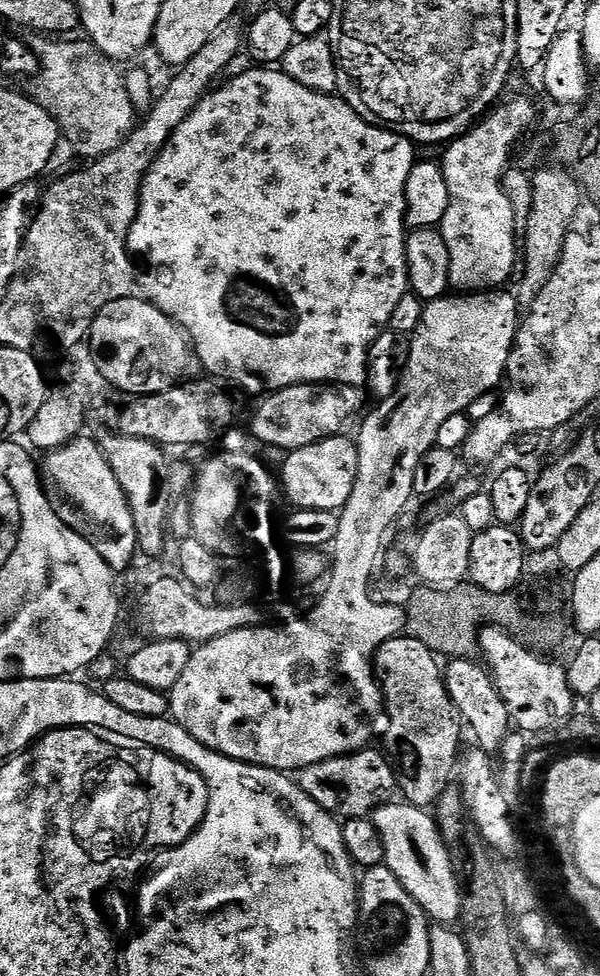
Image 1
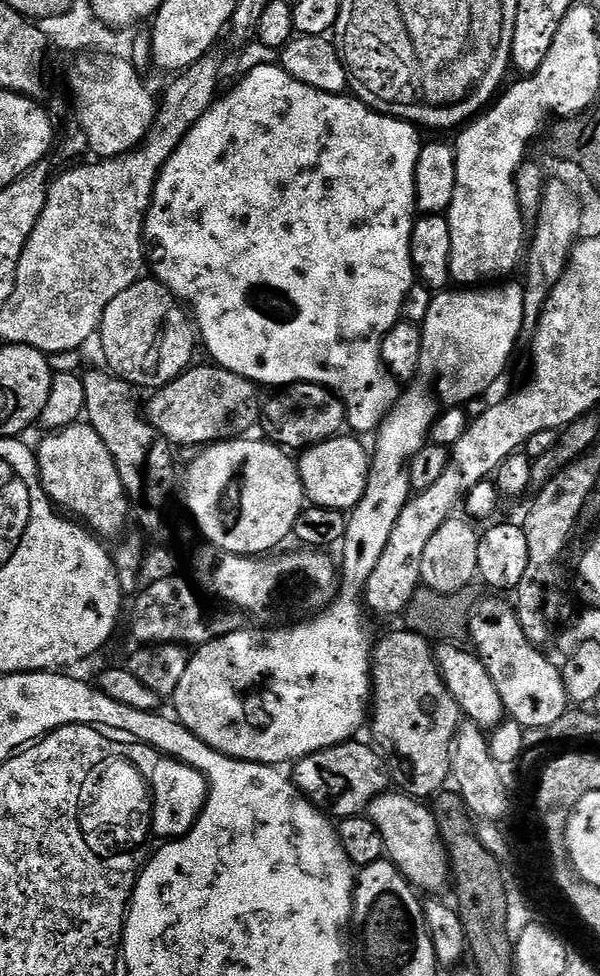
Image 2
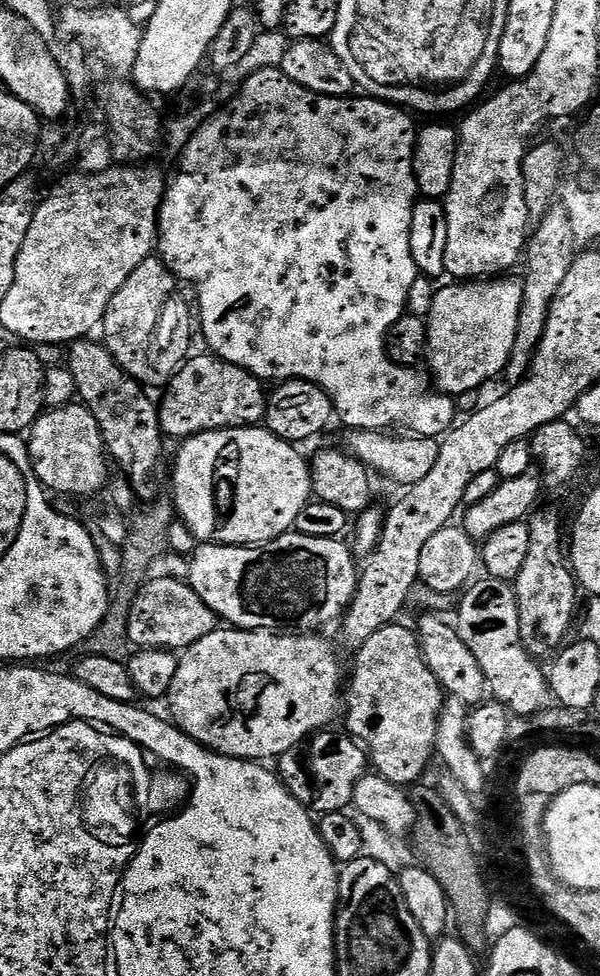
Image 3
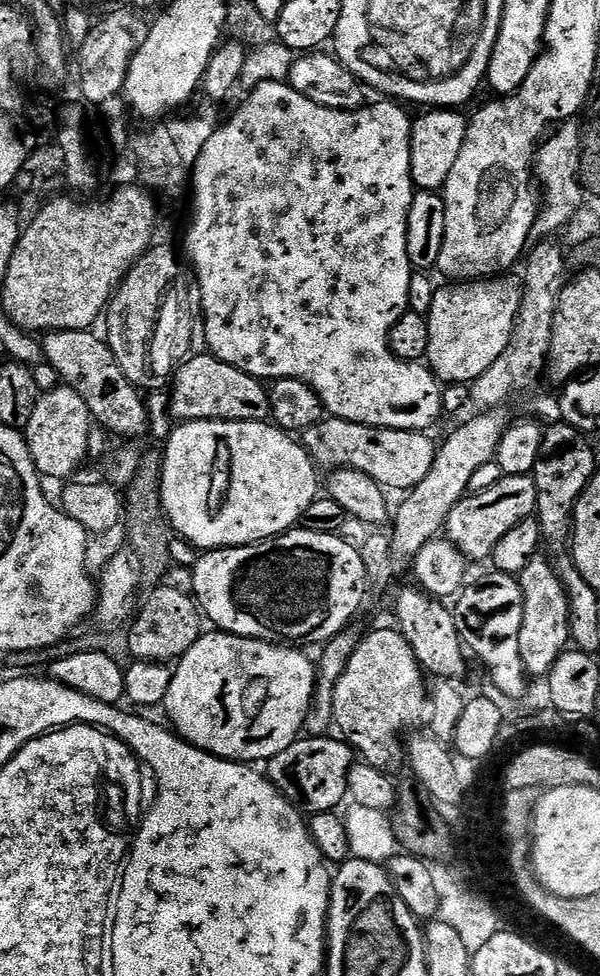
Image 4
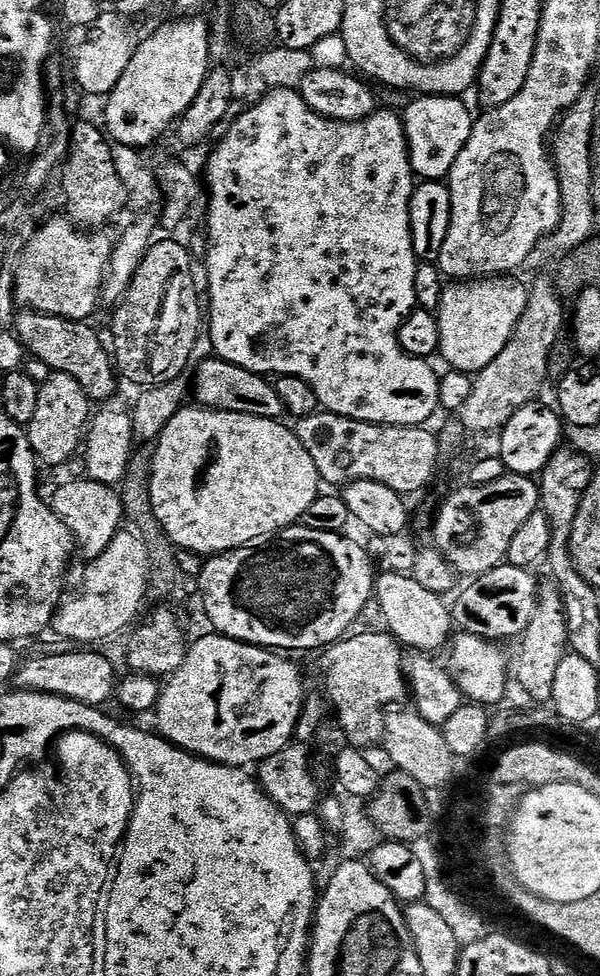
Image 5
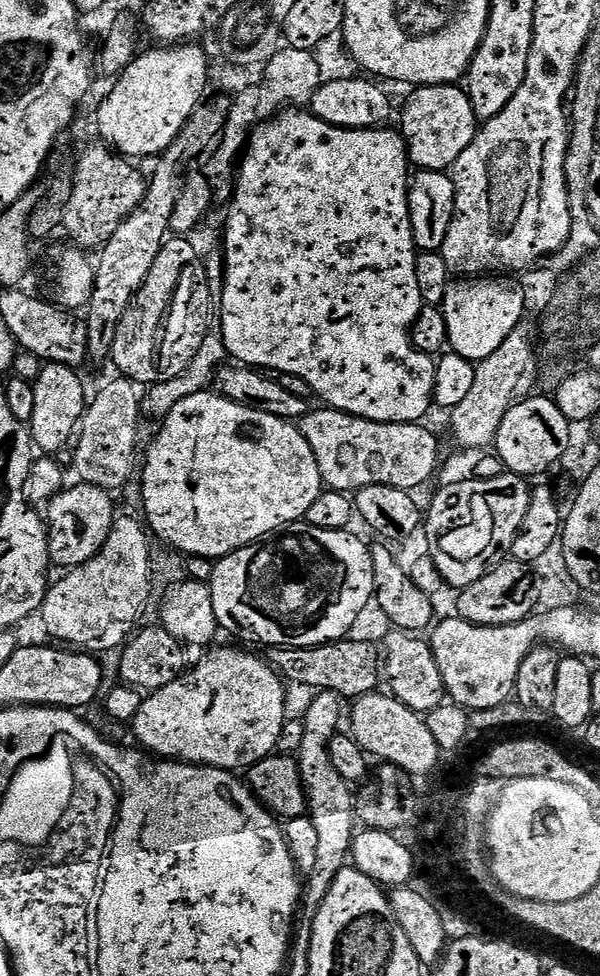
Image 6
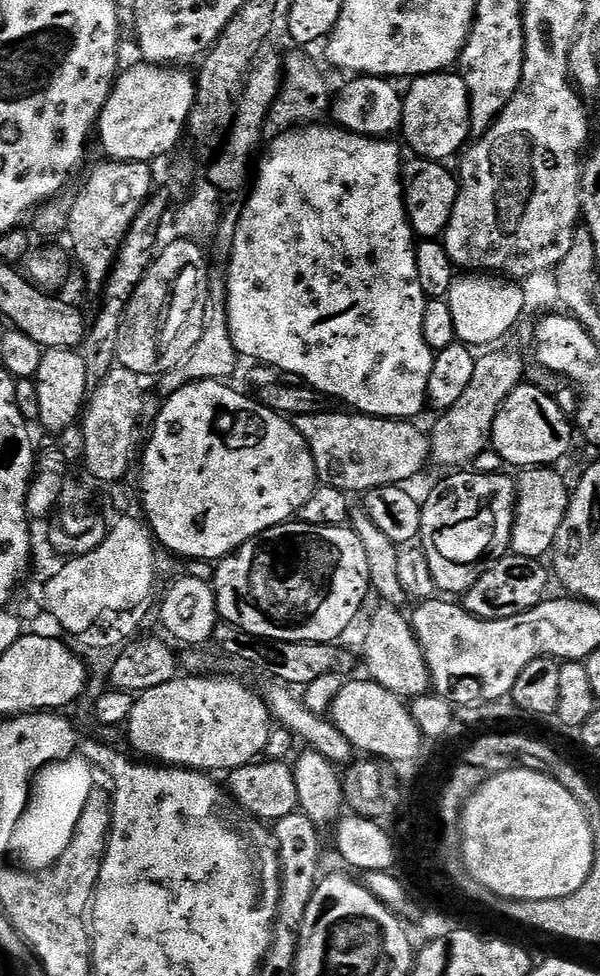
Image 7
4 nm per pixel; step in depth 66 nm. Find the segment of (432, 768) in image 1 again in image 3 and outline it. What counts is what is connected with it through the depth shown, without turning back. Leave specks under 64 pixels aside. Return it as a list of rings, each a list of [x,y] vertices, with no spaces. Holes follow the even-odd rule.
[[[400,623],[387,624],[378,630],[378,634],[366,638],[366,642],[355,653],[356,665],[352,668],[352,681],[346,684],[346,711],[342,720],[348,723],[347,735],[363,745],[370,757],[371,767],[382,778],[392,784],[412,786],[427,770],[432,756],[434,760],[437,755],[438,724],[444,710],[446,693],[440,687],[438,678],[434,678],[430,666],[426,666],[419,635]]]

